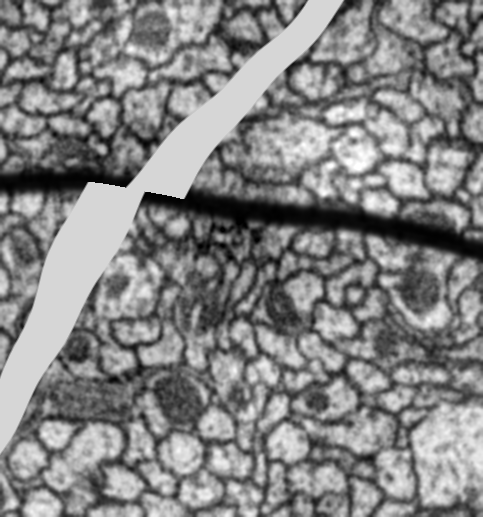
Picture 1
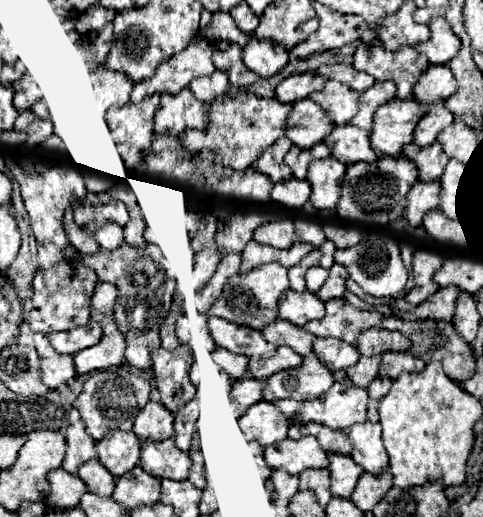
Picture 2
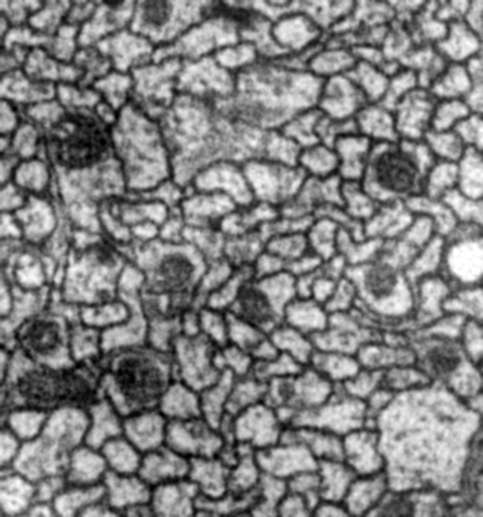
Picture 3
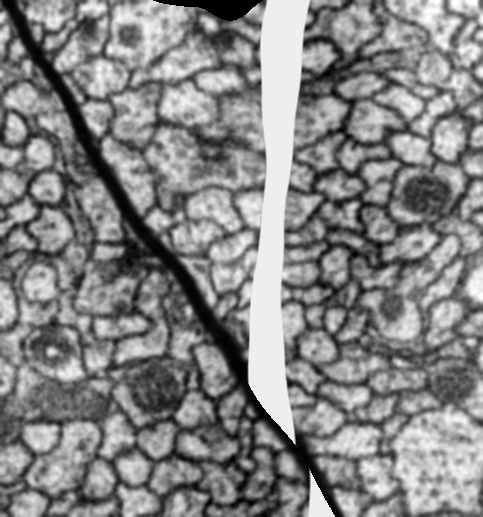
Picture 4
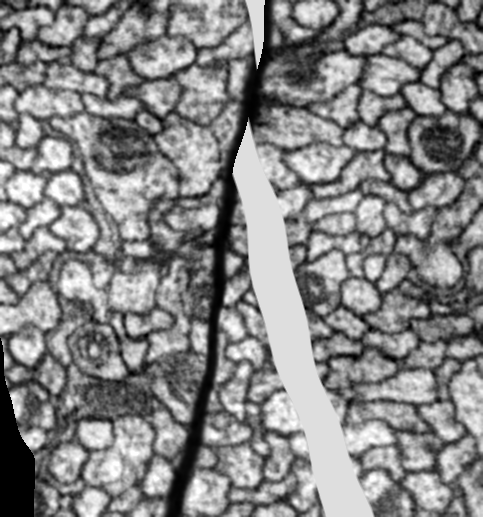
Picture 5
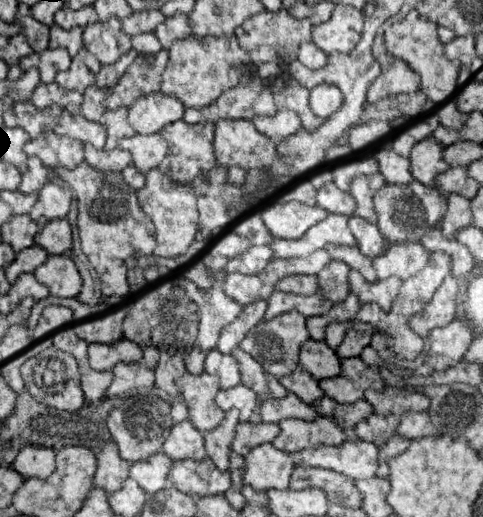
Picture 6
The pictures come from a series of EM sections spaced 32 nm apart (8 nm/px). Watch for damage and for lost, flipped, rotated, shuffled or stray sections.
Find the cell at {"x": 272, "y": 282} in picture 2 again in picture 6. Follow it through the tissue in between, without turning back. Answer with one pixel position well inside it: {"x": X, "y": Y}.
{"x": 275, "y": 344}

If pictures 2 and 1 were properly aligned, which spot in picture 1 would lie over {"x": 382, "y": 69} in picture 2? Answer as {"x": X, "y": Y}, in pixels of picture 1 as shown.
{"x": 433, "y": 101}

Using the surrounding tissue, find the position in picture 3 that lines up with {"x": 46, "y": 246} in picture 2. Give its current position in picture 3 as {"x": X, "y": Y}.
{"x": 79, "y": 228}

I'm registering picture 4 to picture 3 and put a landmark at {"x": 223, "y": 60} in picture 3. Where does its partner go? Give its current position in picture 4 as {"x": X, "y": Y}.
{"x": 202, "y": 84}

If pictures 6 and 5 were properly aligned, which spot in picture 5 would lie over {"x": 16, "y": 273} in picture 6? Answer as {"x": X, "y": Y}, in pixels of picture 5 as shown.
{"x": 30, "y": 230}

